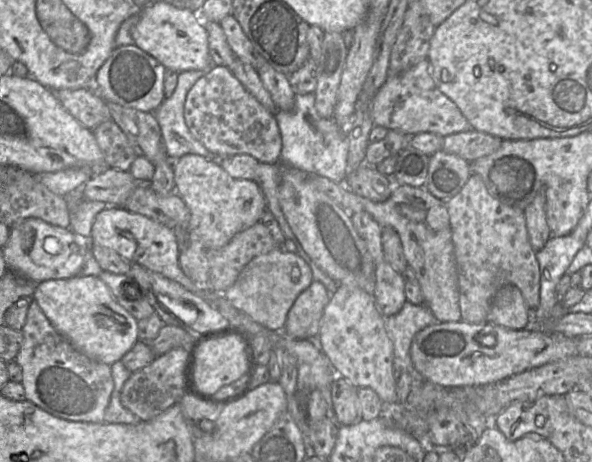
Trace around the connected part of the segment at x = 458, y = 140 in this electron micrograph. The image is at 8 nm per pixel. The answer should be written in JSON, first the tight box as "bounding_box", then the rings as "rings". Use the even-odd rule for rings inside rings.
{"bounding_box":[442,130,502,162],"rings":[[[468,130],[443,137],[442,150],[473,162],[495,152],[502,139],[484,132]]]}

